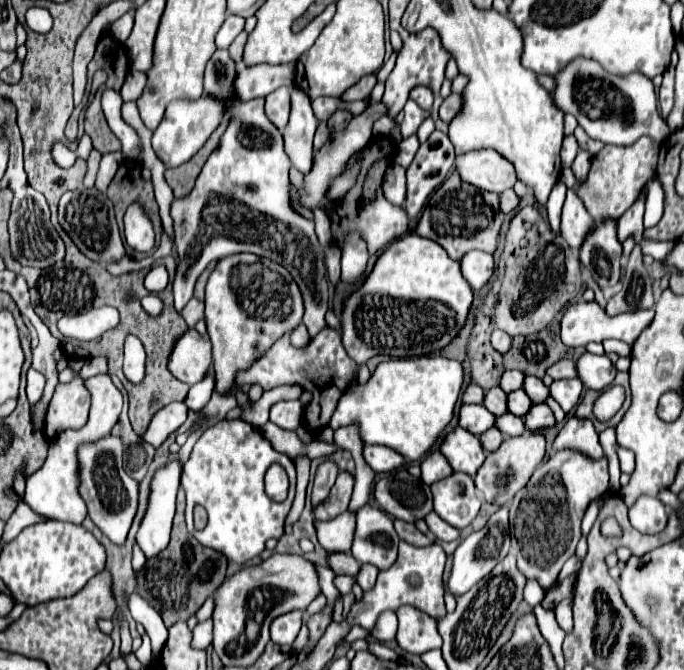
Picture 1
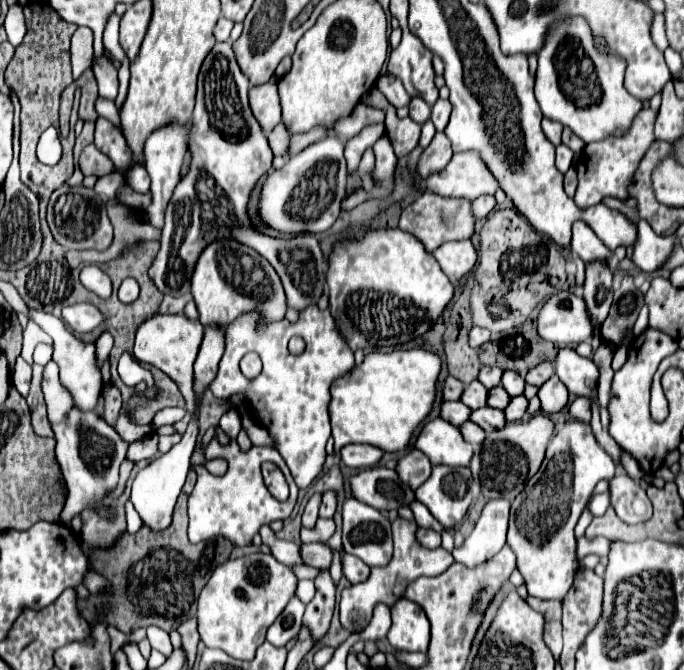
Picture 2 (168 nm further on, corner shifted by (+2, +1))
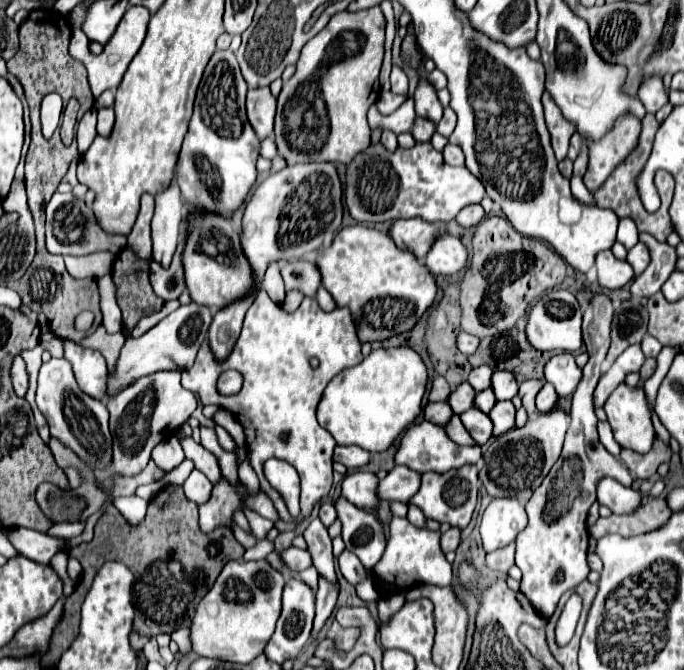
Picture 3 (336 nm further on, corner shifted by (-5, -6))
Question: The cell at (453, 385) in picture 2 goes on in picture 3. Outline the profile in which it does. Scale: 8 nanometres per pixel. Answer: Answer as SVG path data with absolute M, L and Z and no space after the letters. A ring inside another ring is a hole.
M437 375L433 379L433 387L431 387L431 393L429 393L429 401L447 401L449 395L451 395L449 383L445 381L445 377Z

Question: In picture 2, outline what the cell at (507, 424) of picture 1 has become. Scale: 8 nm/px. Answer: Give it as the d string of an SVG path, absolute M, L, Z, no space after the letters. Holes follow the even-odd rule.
M490 406L472 410L470 412L470 422L478 424L486 434L490 434L490 432L494 432L498 428L504 428L504 424L506 424L504 412L502 410L496 410L496 408L490 408Z

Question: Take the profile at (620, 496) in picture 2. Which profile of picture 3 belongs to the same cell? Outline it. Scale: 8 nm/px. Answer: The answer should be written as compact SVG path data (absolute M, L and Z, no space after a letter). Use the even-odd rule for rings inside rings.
M601 479L597 501L609 507L615 515L633 515L643 505L643 495L631 487L621 485L615 479Z

